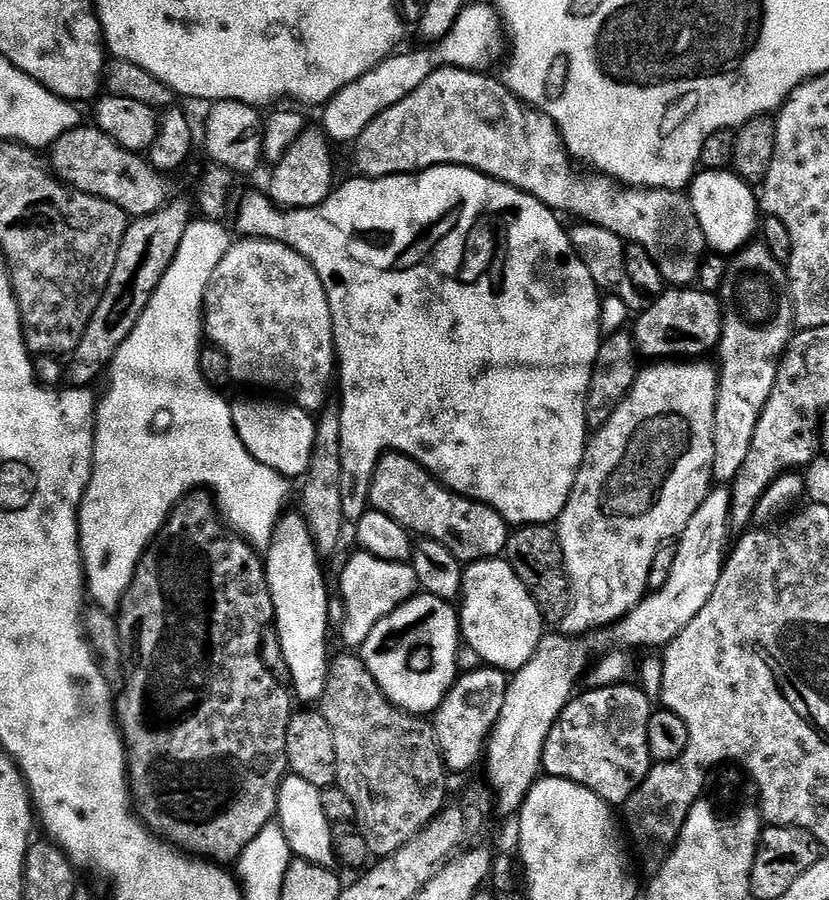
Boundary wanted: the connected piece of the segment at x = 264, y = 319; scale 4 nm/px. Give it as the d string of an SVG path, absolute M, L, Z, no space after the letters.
M252 237L233 241L204 292L202 332L226 354L231 379L253 384L256 390L269 388L272 391L269 393L279 394L313 414L319 413L329 403L328 383L331 380L333 383L334 369L337 367L330 306L314 266L310 266L310 262L306 262L306 258L302 258L302 254L293 248L273 240Z

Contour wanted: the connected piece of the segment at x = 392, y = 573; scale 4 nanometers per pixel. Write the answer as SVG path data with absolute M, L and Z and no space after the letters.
M356 550L344 564L344 573L340 576L340 592L344 605L344 640L359 646L383 616L393 612L398 605L405 604L411 596L417 595L418 585L411 563L390 562L371 556L369 552Z

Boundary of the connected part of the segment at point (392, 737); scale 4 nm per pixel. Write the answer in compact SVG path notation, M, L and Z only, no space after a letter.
M356 654L340 656L337 660L335 657L329 663L328 681L319 698L318 711L325 716L333 735L334 754L337 755L335 783L346 790L350 802L354 802L356 828L362 838L366 838L366 846L373 857L393 856L438 815L445 803L446 769L440 757L435 727L429 721L428 724L424 721L427 719L404 712L396 704L391 704L378 682L374 682L364 661Z

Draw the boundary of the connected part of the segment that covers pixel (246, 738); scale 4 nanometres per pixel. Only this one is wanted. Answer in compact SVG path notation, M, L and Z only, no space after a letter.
M207 491L188 493L176 503L164 527L142 554L118 609L116 626L123 649L123 675L119 685L120 697L116 696L114 700L114 715L120 734L124 737L124 751L128 757L128 787L140 819L169 844L175 844L177 848L205 860L239 861L246 846L258 838L266 825L273 823L280 783L289 771L286 734L294 713L294 700L289 689L281 681L275 680L270 670L266 670L260 657L260 639L272 619L272 595L261 553L224 523L215 499Z

